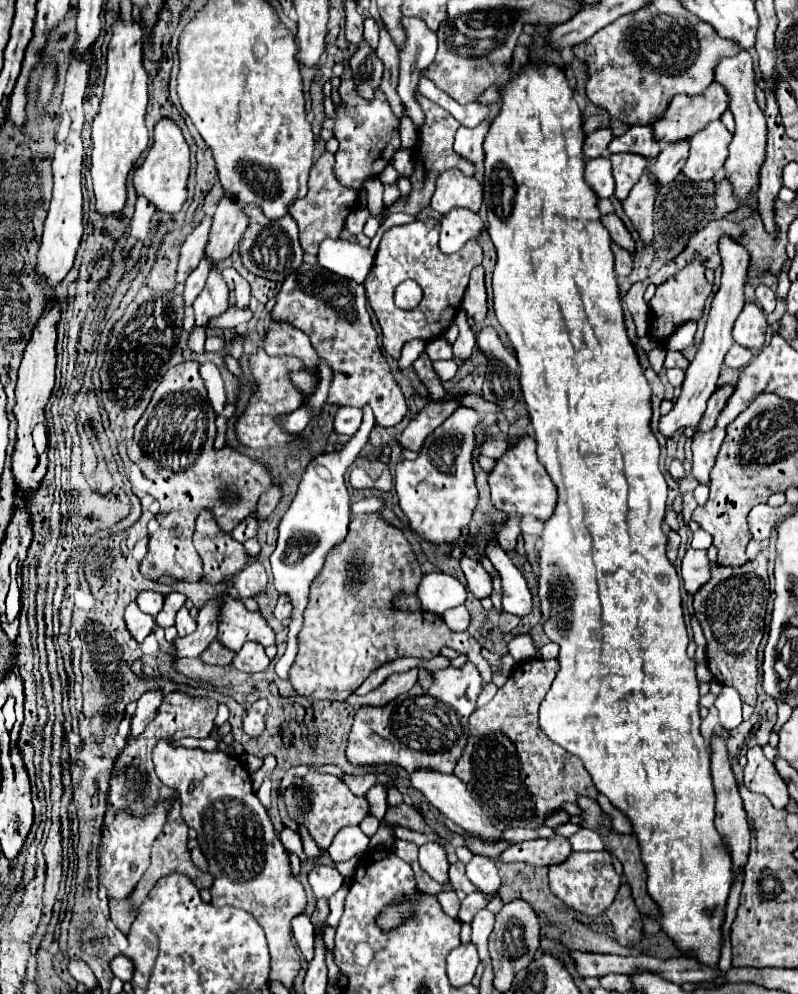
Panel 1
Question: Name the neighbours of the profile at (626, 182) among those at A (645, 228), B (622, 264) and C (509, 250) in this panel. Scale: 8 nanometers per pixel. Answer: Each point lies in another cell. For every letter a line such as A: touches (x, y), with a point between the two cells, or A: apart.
A: touches (633, 186)
B: apart
C: apart

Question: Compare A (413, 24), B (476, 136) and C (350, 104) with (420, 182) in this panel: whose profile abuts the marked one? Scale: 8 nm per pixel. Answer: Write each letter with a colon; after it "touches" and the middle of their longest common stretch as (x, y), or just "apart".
A: touches (422, 110)
B: touches (458, 153)
C: touches (393, 154)

